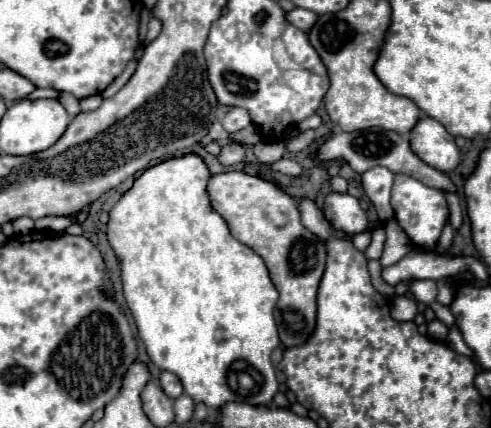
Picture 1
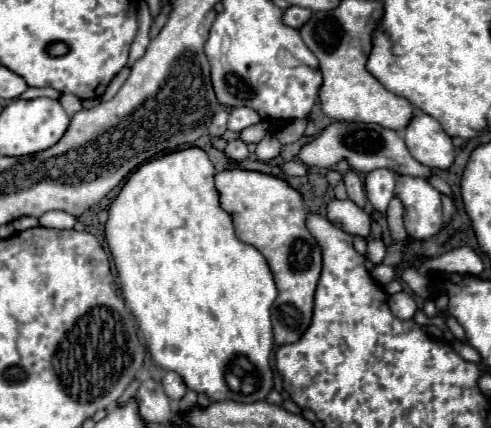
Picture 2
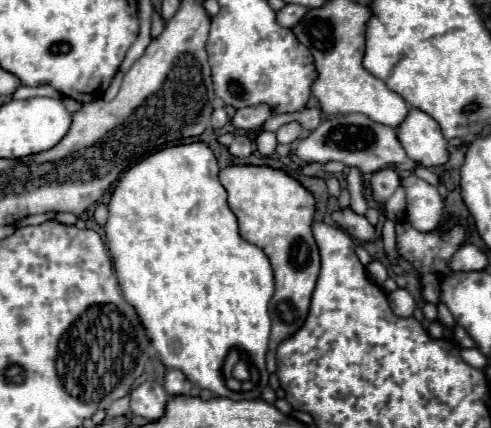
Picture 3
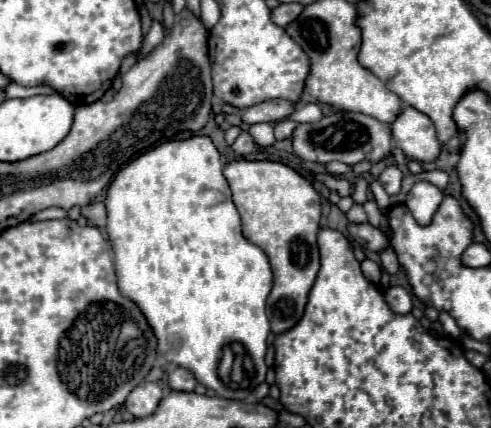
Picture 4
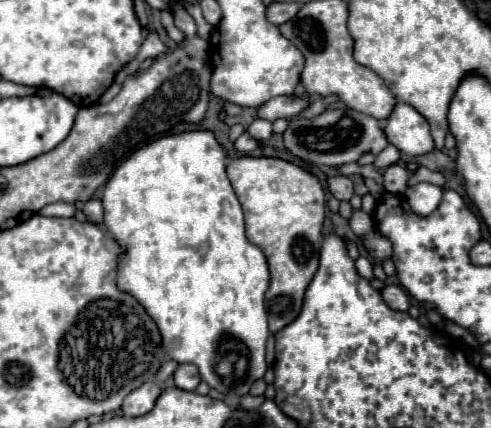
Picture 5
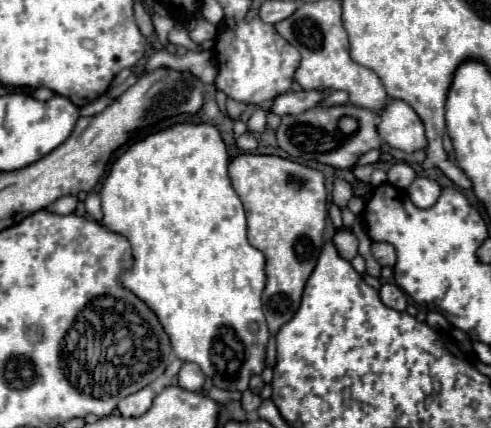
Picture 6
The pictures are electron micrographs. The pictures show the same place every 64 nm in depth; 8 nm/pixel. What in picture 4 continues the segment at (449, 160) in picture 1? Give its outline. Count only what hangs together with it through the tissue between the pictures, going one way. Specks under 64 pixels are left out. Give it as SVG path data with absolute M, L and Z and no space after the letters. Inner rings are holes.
M406 106L392 124L394 144L408 160L434 162L440 156L442 144L436 136L432 120L412 106Z

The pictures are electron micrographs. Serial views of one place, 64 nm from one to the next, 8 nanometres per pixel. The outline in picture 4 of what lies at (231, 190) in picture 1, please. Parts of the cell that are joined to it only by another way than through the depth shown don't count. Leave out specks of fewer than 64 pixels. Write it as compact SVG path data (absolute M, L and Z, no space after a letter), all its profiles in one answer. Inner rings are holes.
M238 160L224 168L224 178L232 190L232 202L242 218L244 238L260 246L272 266L274 286L268 296L268 318L272 334L294 328L304 316L308 292L316 280L320 262L316 232L320 228L320 194L292 168L278 162Z

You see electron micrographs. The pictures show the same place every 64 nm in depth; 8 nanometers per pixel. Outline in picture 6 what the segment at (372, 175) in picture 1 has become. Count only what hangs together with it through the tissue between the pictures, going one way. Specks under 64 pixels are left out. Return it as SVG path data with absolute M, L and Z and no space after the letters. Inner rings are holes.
M396 162L388 170L388 184L392 184L394 188L400 188L400 190L406 190L414 178L416 178L416 172L404 162Z

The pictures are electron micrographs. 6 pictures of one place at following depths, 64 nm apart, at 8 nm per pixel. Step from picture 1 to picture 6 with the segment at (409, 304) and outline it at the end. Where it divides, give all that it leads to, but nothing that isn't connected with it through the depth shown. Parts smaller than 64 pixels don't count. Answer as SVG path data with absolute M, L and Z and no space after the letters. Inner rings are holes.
M384 284L380 288L380 298L388 308L394 310L406 310L406 294L396 284Z

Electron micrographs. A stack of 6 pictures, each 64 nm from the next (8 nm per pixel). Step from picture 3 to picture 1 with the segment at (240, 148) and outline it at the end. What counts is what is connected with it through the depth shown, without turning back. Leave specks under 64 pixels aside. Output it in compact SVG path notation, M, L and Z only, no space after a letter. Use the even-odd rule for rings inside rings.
M228 144L222 148L222 152L218 154L218 162L222 166L232 166L232 164L238 164L244 160L244 148L240 144Z

